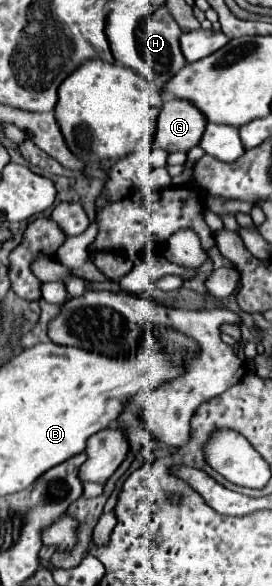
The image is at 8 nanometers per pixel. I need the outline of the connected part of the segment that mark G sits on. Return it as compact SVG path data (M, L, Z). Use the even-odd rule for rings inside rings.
M171 98L163 104L155 144L167 152L189 152L199 144L207 120L187 100Z

